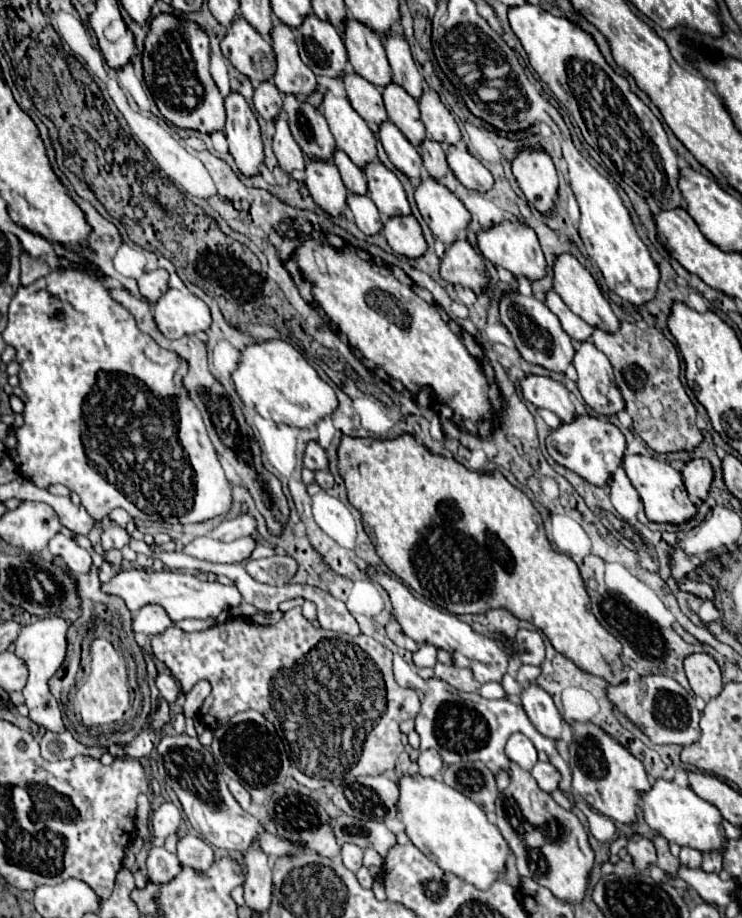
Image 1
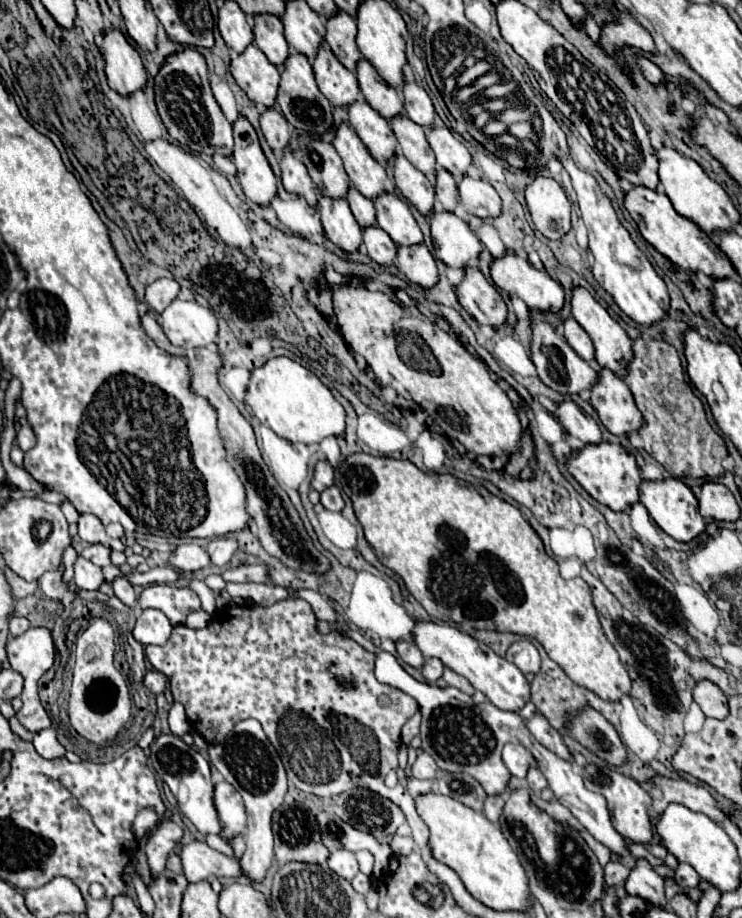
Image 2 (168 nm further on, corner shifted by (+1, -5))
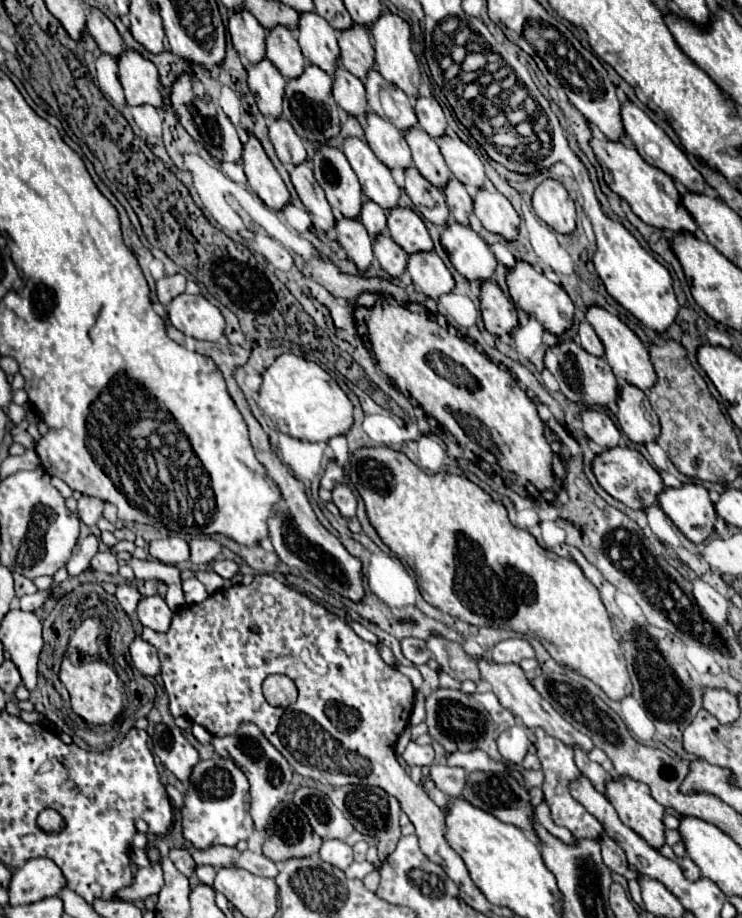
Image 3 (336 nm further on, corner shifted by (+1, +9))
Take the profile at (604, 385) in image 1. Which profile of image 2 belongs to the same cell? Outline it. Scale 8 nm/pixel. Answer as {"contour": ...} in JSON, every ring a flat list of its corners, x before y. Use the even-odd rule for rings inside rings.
{"contour":[[604,368,600,372,600,380,592,388,590,398,602,424,612,434,628,436,642,428,644,420,640,410,634,406,634,396,630,394,630,388,610,370]]}

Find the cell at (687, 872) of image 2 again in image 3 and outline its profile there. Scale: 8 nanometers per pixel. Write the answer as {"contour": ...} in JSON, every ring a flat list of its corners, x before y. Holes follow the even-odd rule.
{"contour":[[684,856,684,858,680,860,680,868,682,868,682,872,684,872,684,876,686,876,688,880,698,880,698,878,700,878,700,868,698,868,688,856]]}

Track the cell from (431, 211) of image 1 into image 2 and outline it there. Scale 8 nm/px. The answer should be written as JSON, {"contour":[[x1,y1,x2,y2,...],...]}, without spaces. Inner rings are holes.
{"contour":[[452,212,432,214,430,228,432,228,432,242,438,260,458,270,478,264,482,244,472,234,468,224,464,224,456,214]]}

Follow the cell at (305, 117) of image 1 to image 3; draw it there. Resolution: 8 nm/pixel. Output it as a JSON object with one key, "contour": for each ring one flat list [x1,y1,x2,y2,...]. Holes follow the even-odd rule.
{"contour":[[320,144,314,152,312,164,314,178,326,192,334,214,356,218,362,204,362,190,344,152,330,144]]}

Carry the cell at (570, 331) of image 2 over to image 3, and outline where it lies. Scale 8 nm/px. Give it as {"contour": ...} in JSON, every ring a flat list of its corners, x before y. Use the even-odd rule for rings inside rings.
{"contour":[[586,320,580,322,580,326,578,326,578,338,580,338,580,344,582,344,582,348,586,352,590,352,594,356,602,356,604,354,604,348,602,348,600,338,596,336,594,328]]}

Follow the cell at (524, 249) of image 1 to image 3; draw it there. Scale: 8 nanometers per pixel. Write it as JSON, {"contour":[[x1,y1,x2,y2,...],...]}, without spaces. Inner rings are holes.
{"contour":[[518,260,512,268,508,268,506,272,506,284,510,290,512,300,528,314,536,316,540,320,540,324,550,330,556,336,562,336,570,326,572,326,572,316,574,316,574,304,570,300,570,296,566,294,566,290,560,284,550,282,542,272,534,270,532,264]]}

